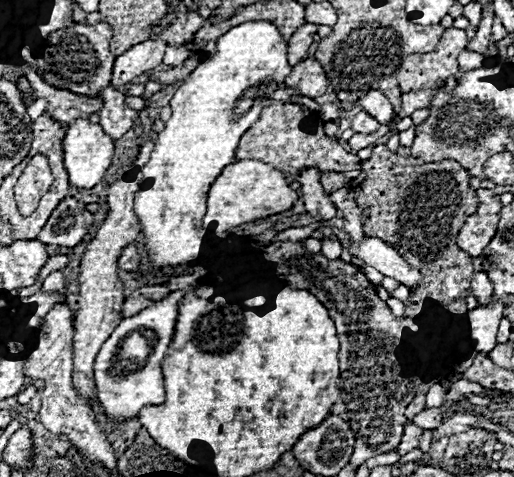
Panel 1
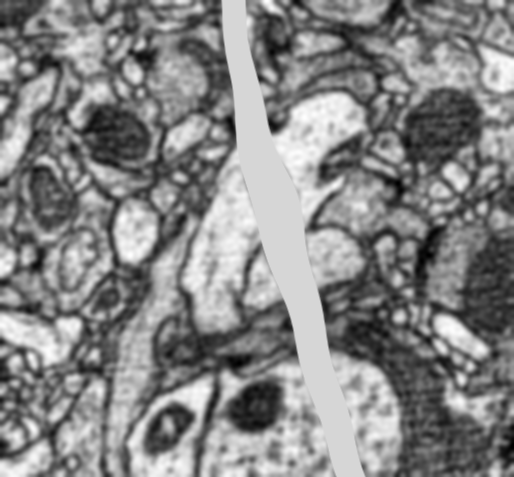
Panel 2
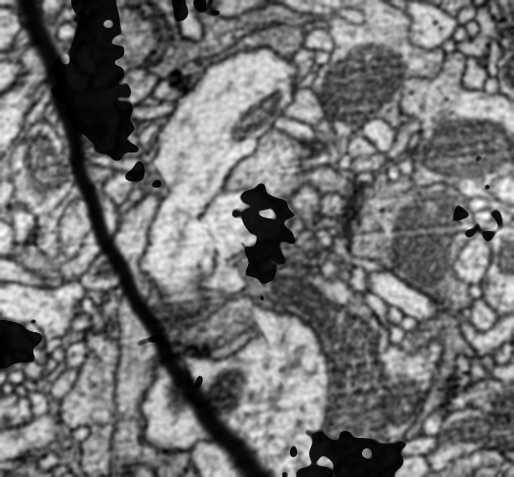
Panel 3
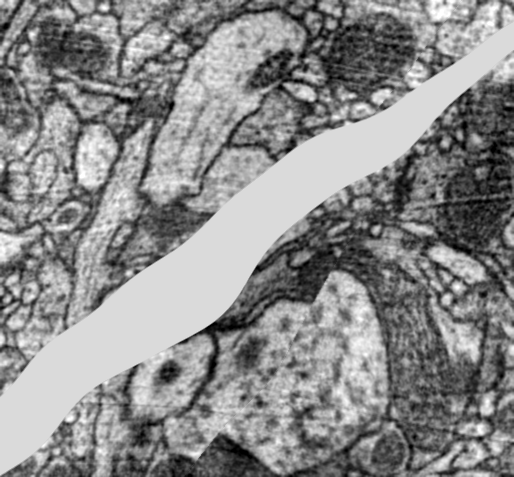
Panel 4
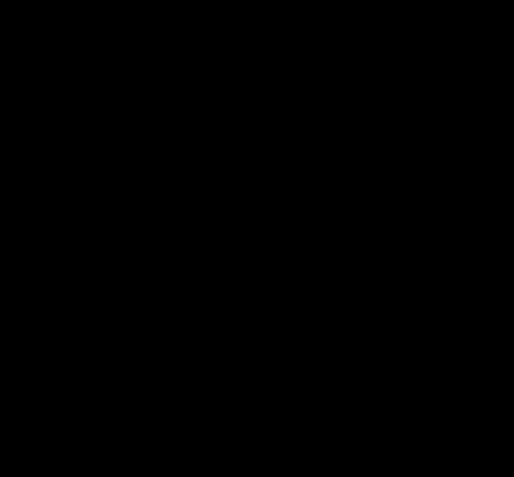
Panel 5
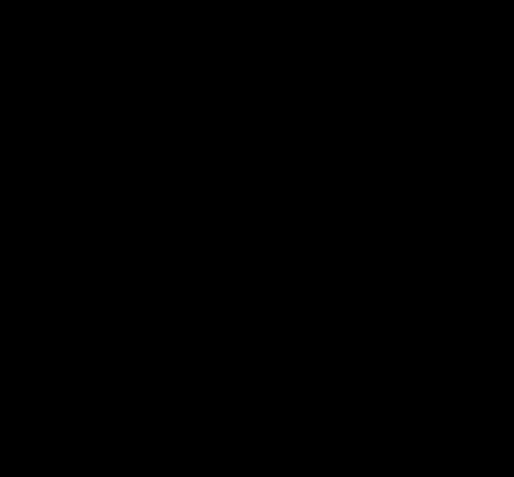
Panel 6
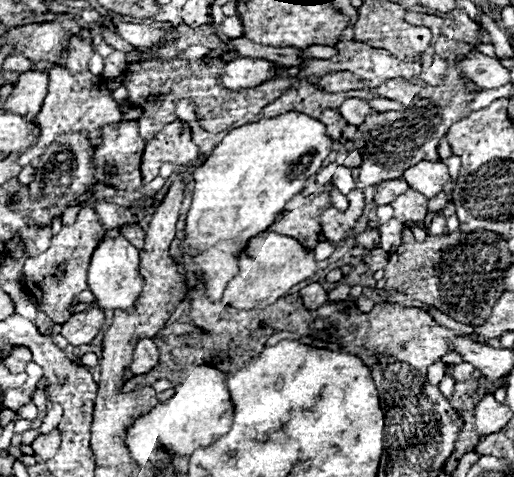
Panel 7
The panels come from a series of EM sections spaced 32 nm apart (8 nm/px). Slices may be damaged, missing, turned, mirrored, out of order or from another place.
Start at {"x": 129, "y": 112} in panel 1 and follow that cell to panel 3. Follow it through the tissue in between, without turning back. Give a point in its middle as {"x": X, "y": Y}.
{"x": 118, "y": 188}

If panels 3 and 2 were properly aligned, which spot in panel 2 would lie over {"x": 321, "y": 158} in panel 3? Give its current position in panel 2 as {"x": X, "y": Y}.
{"x": 402, "y": 200}

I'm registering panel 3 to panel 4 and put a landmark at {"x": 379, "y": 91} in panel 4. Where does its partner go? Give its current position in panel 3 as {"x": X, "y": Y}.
{"x": 372, "y": 123}

